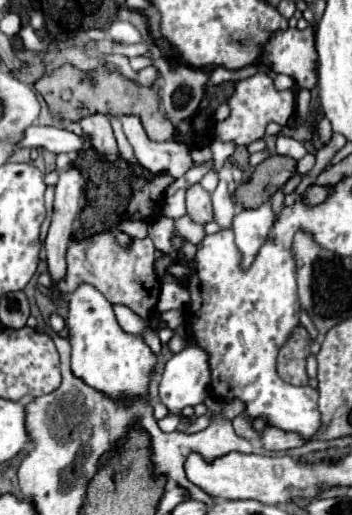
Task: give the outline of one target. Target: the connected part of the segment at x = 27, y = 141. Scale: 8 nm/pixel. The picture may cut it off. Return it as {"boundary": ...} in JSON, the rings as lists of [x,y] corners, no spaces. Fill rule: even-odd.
{"boundary":[[[32,125],[26,129],[26,137],[20,147],[44,147],[52,153],[68,153],[76,155],[82,149],[90,147],[90,139],[86,135],[76,135],[58,127],[42,127]]]}

